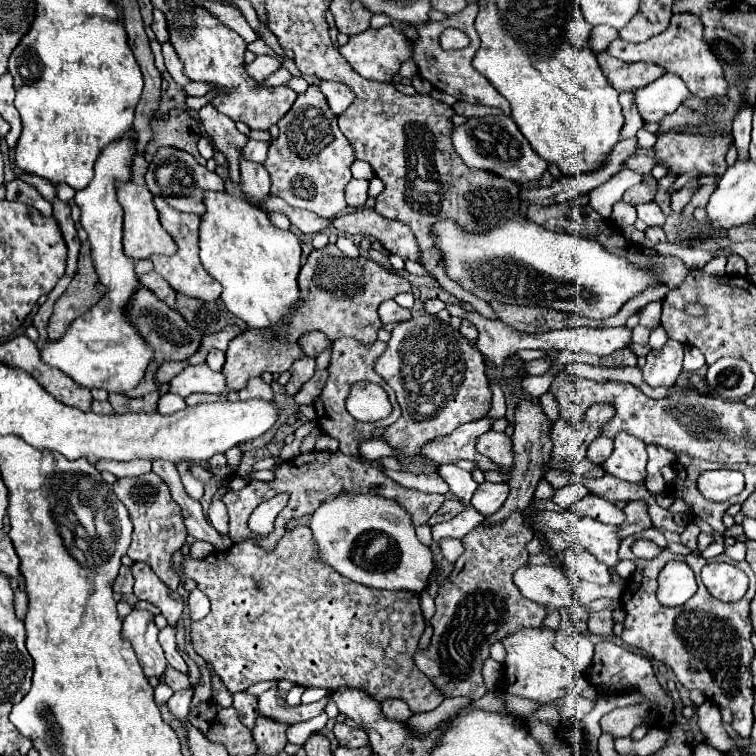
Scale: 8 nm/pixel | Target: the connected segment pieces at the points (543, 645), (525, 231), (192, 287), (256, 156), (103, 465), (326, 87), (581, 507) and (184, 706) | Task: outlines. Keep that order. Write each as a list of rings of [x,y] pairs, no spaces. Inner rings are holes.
[[[518,628],[502,640],[506,648],[504,662],[504,690],[516,694],[520,698],[528,698],[534,702],[552,702],[566,694],[566,690],[574,684],[576,666],[566,660],[552,644],[554,632],[548,628]]]
[[[522,202],[516,220],[508,220],[508,224],[478,236],[462,232],[454,222],[436,224],[434,230],[444,254],[448,276],[486,302],[498,300],[506,304],[516,302],[520,306],[548,306],[552,310],[574,312],[588,318],[614,316],[628,298],[654,282],[652,274],[606,252],[604,246],[594,240],[566,232],[550,232],[528,222],[528,206]]]
[[[160,196],[154,198],[154,204],[156,204],[156,210],[160,214],[160,224],[164,226],[164,230],[172,236],[172,240],[176,242],[178,250],[176,254],[172,256],[152,256],[152,264],[154,264],[154,270],[180,294],[186,294],[186,296],[192,296],[192,298],[200,298],[200,300],[218,300],[220,298],[220,284],[204,270],[200,258],[198,258],[198,216],[196,214],[186,214],[186,212],[180,212],[176,208],[172,208],[170,204],[166,204]]]
[[[248,140],[246,142],[246,146],[244,146],[244,150],[242,150],[242,154],[244,154],[244,158],[248,158],[248,160],[254,160],[254,162],[264,162],[266,160],[266,152],[268,152],[268,142],[260,142],[260,140]]]
[[[98,460],[96,462],[96,468],[102,472],[102,470],[108,470],[112,472],[114,476],[122,478],[122,476],[140,476],[140,474],[146,474],[150,472],[150,462],[148,460],[134,460],[134,462],[110,462],[110,460]]]
[[[320,82],[320,88],[328,100],[328,106],[332,108],[332,112],[338,116],[340,112],[344,112],[354,100],[356,94],[350,86],[340,84],[340,82]]]
[[[588,494],[584,498],[580,498],[574,506],[574,512],[580,512],[584,516],[590,516],[602,524],[620,524],[624,522],[624,512],[620,508],[616,508],[616,504],[596,496],[596,494]]]
[[[194,686],[184,688],[184,690],[180,690],[180,692],[174,692],[174,694],[172,694],[172,698],[168,700],[168,708],[170,708],[170,712],[174,714],[174,718],[176,718],[176,720],[184,720],[184,718],[188,716],[192,696],[194,696]]]

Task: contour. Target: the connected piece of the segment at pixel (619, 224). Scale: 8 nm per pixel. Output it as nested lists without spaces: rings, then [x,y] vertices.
[[[620,200],[620,202],[614,204],[614,210],[612,210],[610,220],[612,220],[612,224],[614,224],[616,228],[624,230],[624,228],[628,228],[628,226],[634,224],[634,220],[636,220],[636,210],[634,210],[634,206],[630,206],[630,204],[626,204],[626,202]]]

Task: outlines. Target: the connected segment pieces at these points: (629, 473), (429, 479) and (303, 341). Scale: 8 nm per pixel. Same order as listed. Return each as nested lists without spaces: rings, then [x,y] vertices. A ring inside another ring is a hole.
[[[618,432],[614,436],[614,452],[602,468],[620,480],[642,482],[646,476],[646,460],[646,444],[626,432]]]
[[[383,468],[384,474],[390,474],[398,484],[406,488],[414,488],[420,492],[428,494],[443,494],[448,492],[447,484],[442,480],[438,472],[432,474],[412,474],[412,472],[392,472],[390,469]]]
[[[306,332],[306,334],[300,336],[298,342],[300,342],[302,352],[304,352],[306,356],[310,356],[310,358],[316,358],[324,348],[332,346],[330,340],[328,340],[322,332]]]

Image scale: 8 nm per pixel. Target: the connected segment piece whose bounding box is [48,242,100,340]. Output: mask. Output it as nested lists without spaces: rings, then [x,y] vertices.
[[[82,242],[76,276],[70,282],[68,290],[54,304],[52,316],[48,322],[48,338],[58,340],[66,332],[68,322],[82,316],[90,306],[94,306],[100,300],[96,282],[98,282],[98,276],[90,260],[90,244]]]

